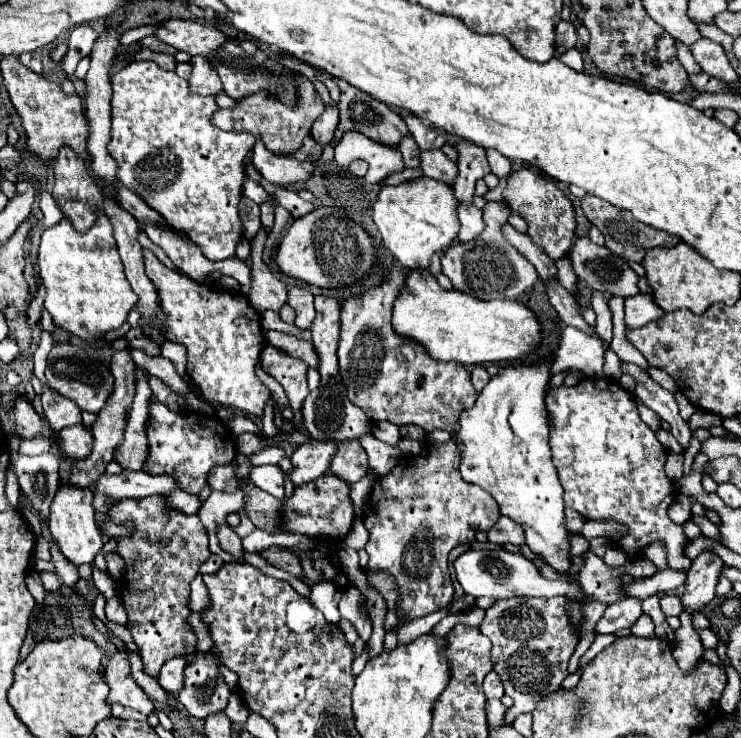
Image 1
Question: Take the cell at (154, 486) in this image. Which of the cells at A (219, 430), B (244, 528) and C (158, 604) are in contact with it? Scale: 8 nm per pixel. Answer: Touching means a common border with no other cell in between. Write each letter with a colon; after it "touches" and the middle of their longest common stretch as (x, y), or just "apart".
A: touches (165, 473)
B: apart
C: touches (138, 497)

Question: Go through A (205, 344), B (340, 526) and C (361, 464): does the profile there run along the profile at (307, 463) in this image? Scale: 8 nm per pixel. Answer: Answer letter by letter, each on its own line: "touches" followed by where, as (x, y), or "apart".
A: apart
B: touches (313, 480)
C: touches (333, 457)

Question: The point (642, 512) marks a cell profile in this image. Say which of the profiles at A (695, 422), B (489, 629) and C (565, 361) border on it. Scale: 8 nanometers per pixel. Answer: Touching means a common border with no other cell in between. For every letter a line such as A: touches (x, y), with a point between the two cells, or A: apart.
A: apart
B: apart
C: touches (593, 375)

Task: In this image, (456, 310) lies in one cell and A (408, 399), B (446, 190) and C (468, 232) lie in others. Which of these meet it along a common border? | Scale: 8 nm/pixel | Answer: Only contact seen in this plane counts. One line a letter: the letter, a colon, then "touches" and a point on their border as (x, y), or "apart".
A: touches (416, 340)
B: touches (419, 268)
C: apart

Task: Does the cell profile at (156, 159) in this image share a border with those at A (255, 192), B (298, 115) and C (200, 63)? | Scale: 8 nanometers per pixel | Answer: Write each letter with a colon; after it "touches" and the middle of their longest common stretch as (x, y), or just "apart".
A: touches (242, 187)
B: touches (229, 130)
C: touches (196, 92)

